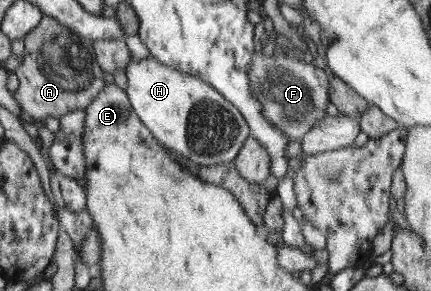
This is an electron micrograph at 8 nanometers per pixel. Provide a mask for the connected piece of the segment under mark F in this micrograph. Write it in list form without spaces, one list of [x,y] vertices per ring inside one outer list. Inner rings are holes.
[[[255,52],[247,67],[251,94],[261,102],[262,116],[266,122],[279,128],[289,141],[303,138],[312,126],[326,118],[327,104],[330,102],[328,75],[326,69],[313,65],[313,62],[304,61],[299,53],[266,56]]]

